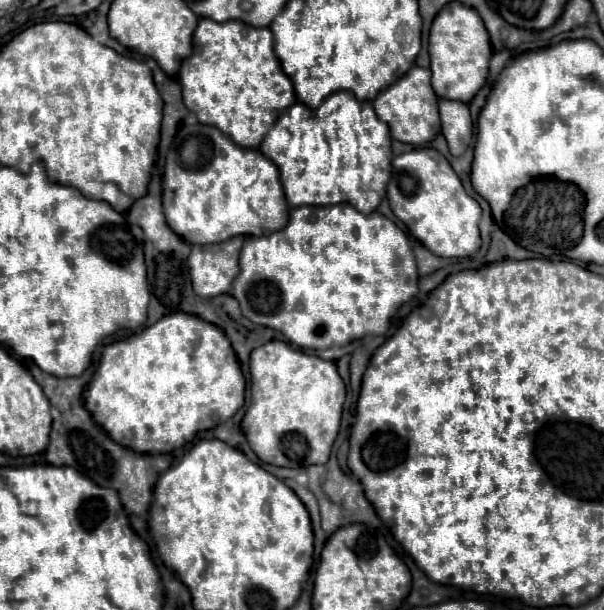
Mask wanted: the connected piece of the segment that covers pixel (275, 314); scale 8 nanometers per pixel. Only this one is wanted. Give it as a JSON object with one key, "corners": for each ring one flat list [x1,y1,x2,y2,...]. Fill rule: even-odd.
{"corners":[[337,204,337,206,299,206,293,208,289,212,289,222,285,228,269,234,269,236,259,236,259,238,247,238,241,254,239,254,239,274,233,280,231,286,231,296,237,298,239,306,241,306,241,314,251,320,257,326,267,326,273,330,279,330,281,334,285,334,295,346,299,348,313,348,313,350,323,350,323,348,331,348,331,346,345,346,351,340,363,338,363,336,381,336,387,332,391,318,395,316,395,312,409,302,415,294,417,294,417,266,415,266,415,256,411,252,409,246,409,238,407,234,389,218,385,218,383,214,361,214,357,212,353,206,349,204]]}

